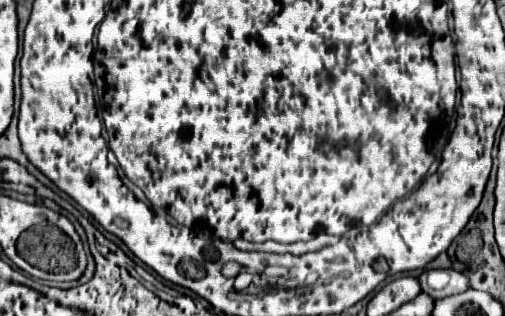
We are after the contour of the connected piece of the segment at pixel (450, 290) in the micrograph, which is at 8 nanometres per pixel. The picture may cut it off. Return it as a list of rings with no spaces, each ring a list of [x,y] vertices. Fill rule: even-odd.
[[[449,270],[449,276],[451,276],[451,280],[449,280],[449,284],[447,284],[445,288],[441,288],[441,290],[433,290],[433,288],[427,286],[427,274],[423,272],[423,274],[419,276],[421,290],[423,290],[425,294],[429,294],[433,300],[439,300],[439,298],[447,298],[447,296],[465,292],[465,290],[469,288],[469,278],[467,278],[465,274],[461,274],[461,272],[457,272],[457,270]]]

